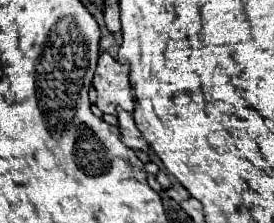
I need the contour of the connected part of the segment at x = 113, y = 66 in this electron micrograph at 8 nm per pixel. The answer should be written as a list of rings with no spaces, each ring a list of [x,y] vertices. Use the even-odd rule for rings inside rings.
[[[102,51],[94,73],[94,87],[98,93],[96,105],[102,113],[116,113],[116,107],[124,111],[134,109],[134,99],[128,83],[128,63],[118,63],[110,53]]]

